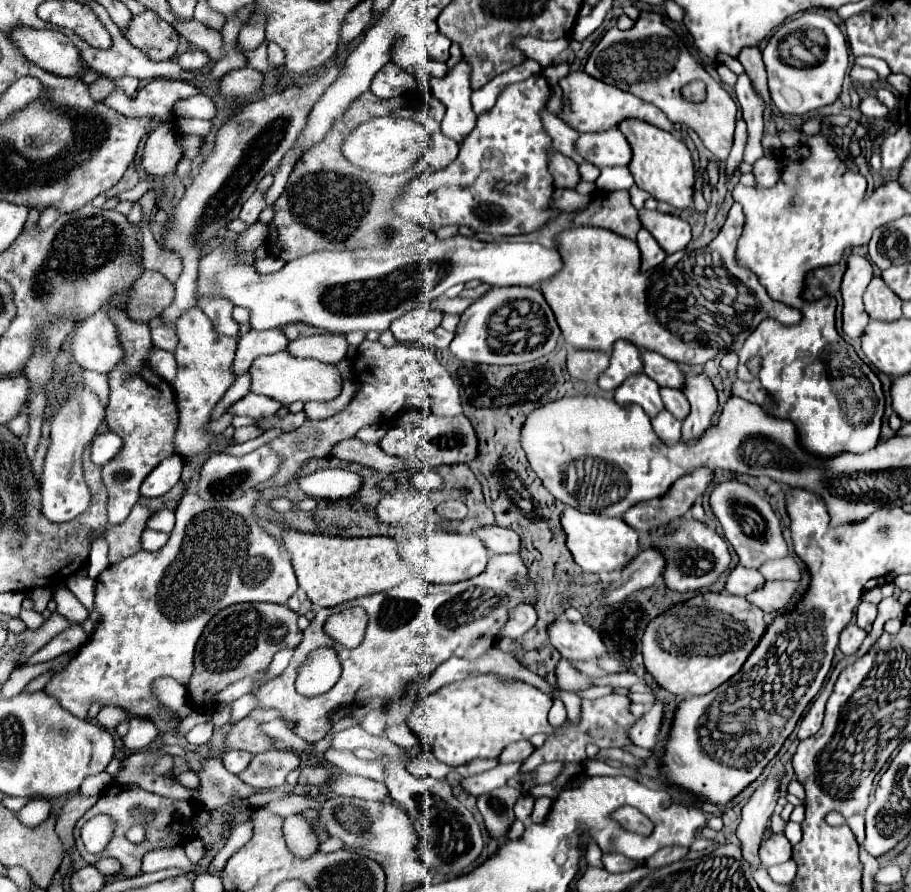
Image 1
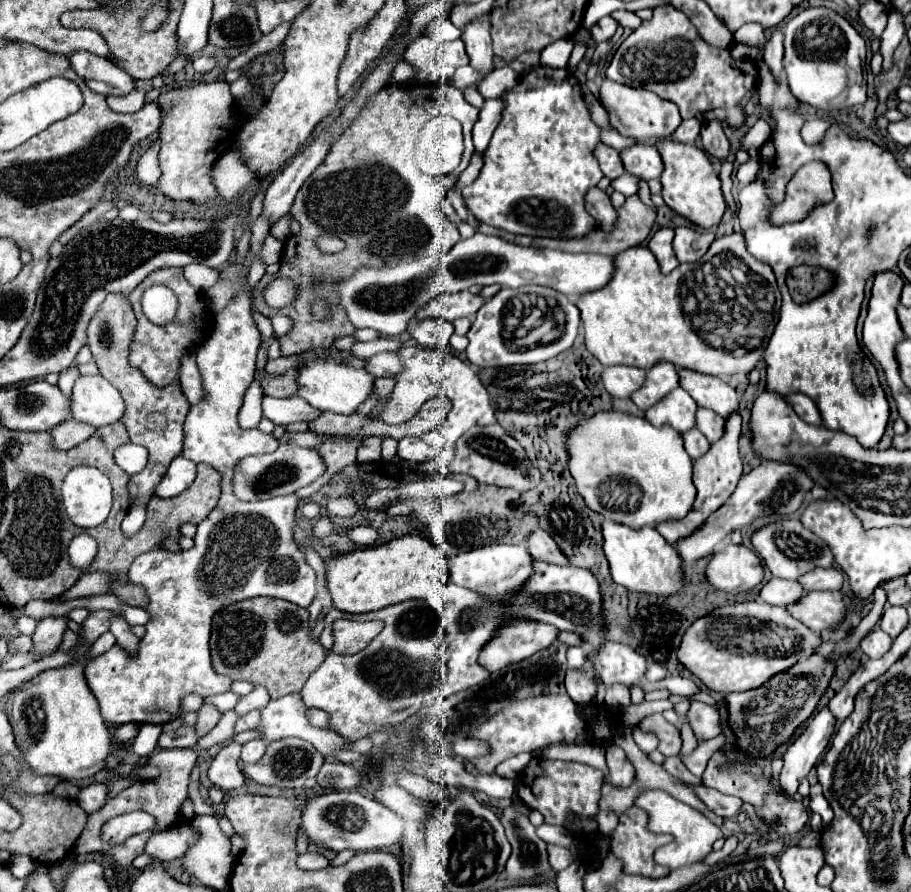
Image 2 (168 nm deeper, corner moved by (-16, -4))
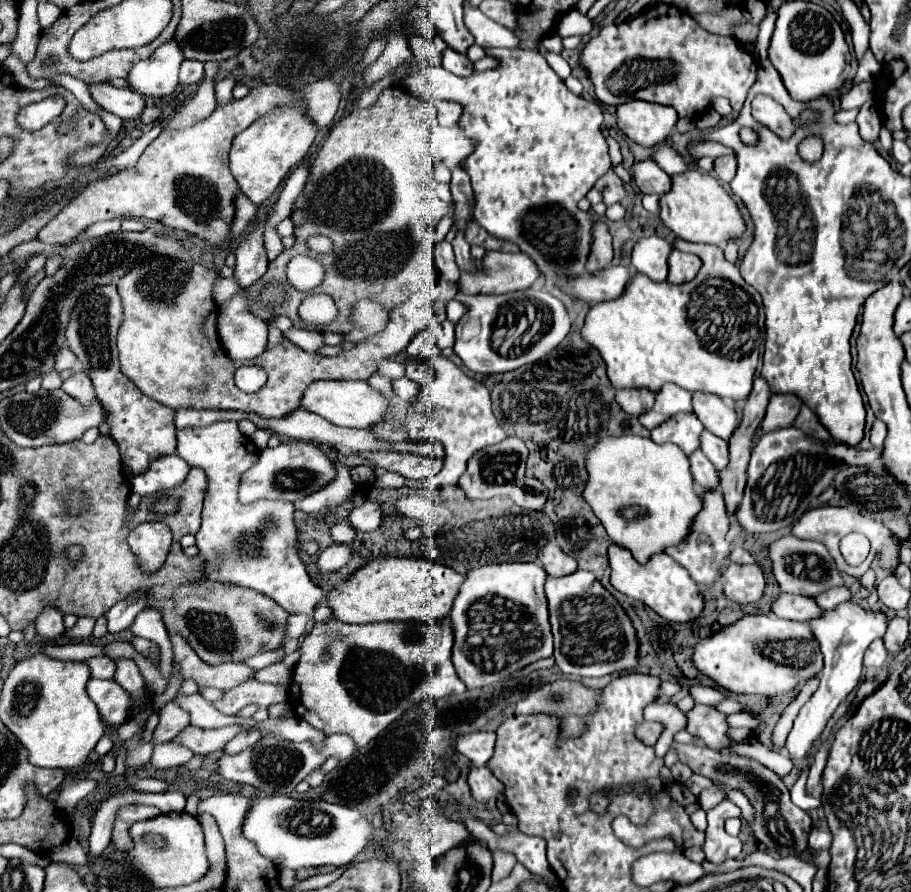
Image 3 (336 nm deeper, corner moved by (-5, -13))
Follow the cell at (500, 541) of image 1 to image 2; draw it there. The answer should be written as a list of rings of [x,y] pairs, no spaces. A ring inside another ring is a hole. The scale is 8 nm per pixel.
[[[542,529],[534,531],[532,537],[528,539],[528,551],[538,561],[546,561],[554,565],[568,565],[568,559],[564,559],[564,553],[560,551],[560,547],[556,547],[556,541],[552,539],[552,535]]]

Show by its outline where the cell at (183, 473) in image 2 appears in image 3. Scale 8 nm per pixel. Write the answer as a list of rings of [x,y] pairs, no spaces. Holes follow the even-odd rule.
[[[163,456],[155,460],[145,474],[131,478],[131,490],[139,496],[167,492],[171,488],[181,486],[189,470],[191,468],[179,456]]]

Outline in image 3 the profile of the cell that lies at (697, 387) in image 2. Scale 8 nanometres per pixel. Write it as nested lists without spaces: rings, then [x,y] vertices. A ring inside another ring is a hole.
[[[693,392],[693,412],[697,414],[701,424],[705,424],[709,432],[713,432],[715,436],[723,440],[729,440],[729,436],[739,424],[737,414],[731,408],[731,404],[727,406],[721,398],[713,394]]]

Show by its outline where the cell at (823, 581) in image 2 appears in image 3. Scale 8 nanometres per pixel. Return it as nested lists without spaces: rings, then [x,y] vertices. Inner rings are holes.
[[[837,586],[837,588],[829,588],[827,592],[821,592],[815,596],[815,602],[819,608],[823,610],[829,610],[829,608],[835,608],[837,604],[841,602],[847,602],[851,598],[849,590],[845,586]]]

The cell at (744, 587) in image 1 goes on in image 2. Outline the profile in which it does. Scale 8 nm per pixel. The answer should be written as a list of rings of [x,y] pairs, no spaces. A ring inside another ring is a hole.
[[[772,577],[760,591],[760,599],[764,599],[770,605],[792,605],[796,603],[796,599],[800,599],[800,595],[804,595],[806,591],[800,587],[798,581],[786,581],[786,579],[778,579]]]

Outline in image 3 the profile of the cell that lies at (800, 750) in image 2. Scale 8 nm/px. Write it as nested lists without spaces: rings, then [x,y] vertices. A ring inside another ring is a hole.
[[[845,602],[839,604],[833,610],[823,610],[823,614],[819,618],[809,620],[811,626],[811,634],[815,636],[815,640],[821,646],[823,652],[823,670],[821,670],[821,678],[819,678],[819,688],[817,692],[809,698],[809,702],[801,708],[799,716],[795,718],[795,724],[787,736],[785,748],[789,752],[791,760],[803,760],[811,748],[817,744],[817,740],[821,738],[829,718],[833,716],[835,708],[855,690],[855,686],[861,680],[861,662],[863,662],[863,652],[867,650],[867,646],[881,638],[885,634],[887,628],[887,620],[883,616],[883,612],[869,612],[863,610],[857,604]]]

